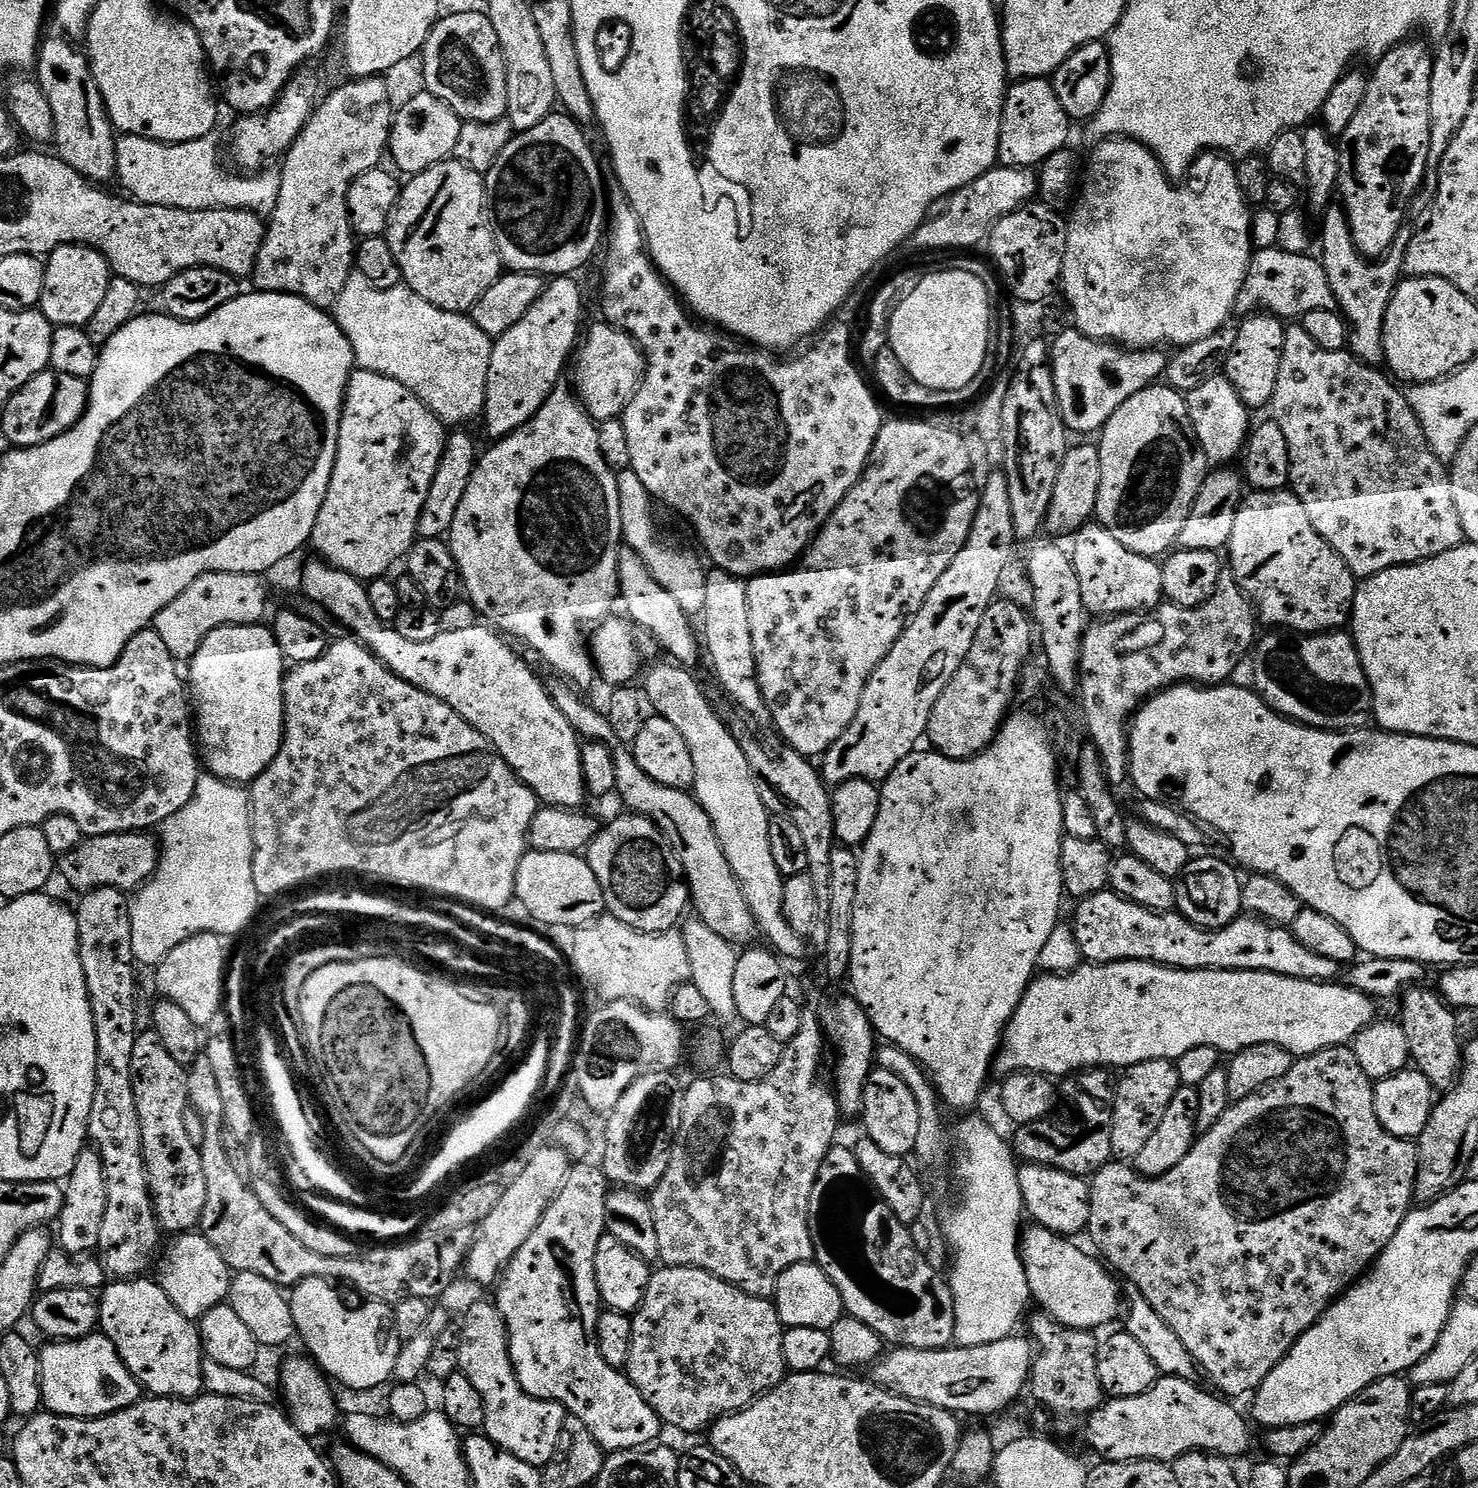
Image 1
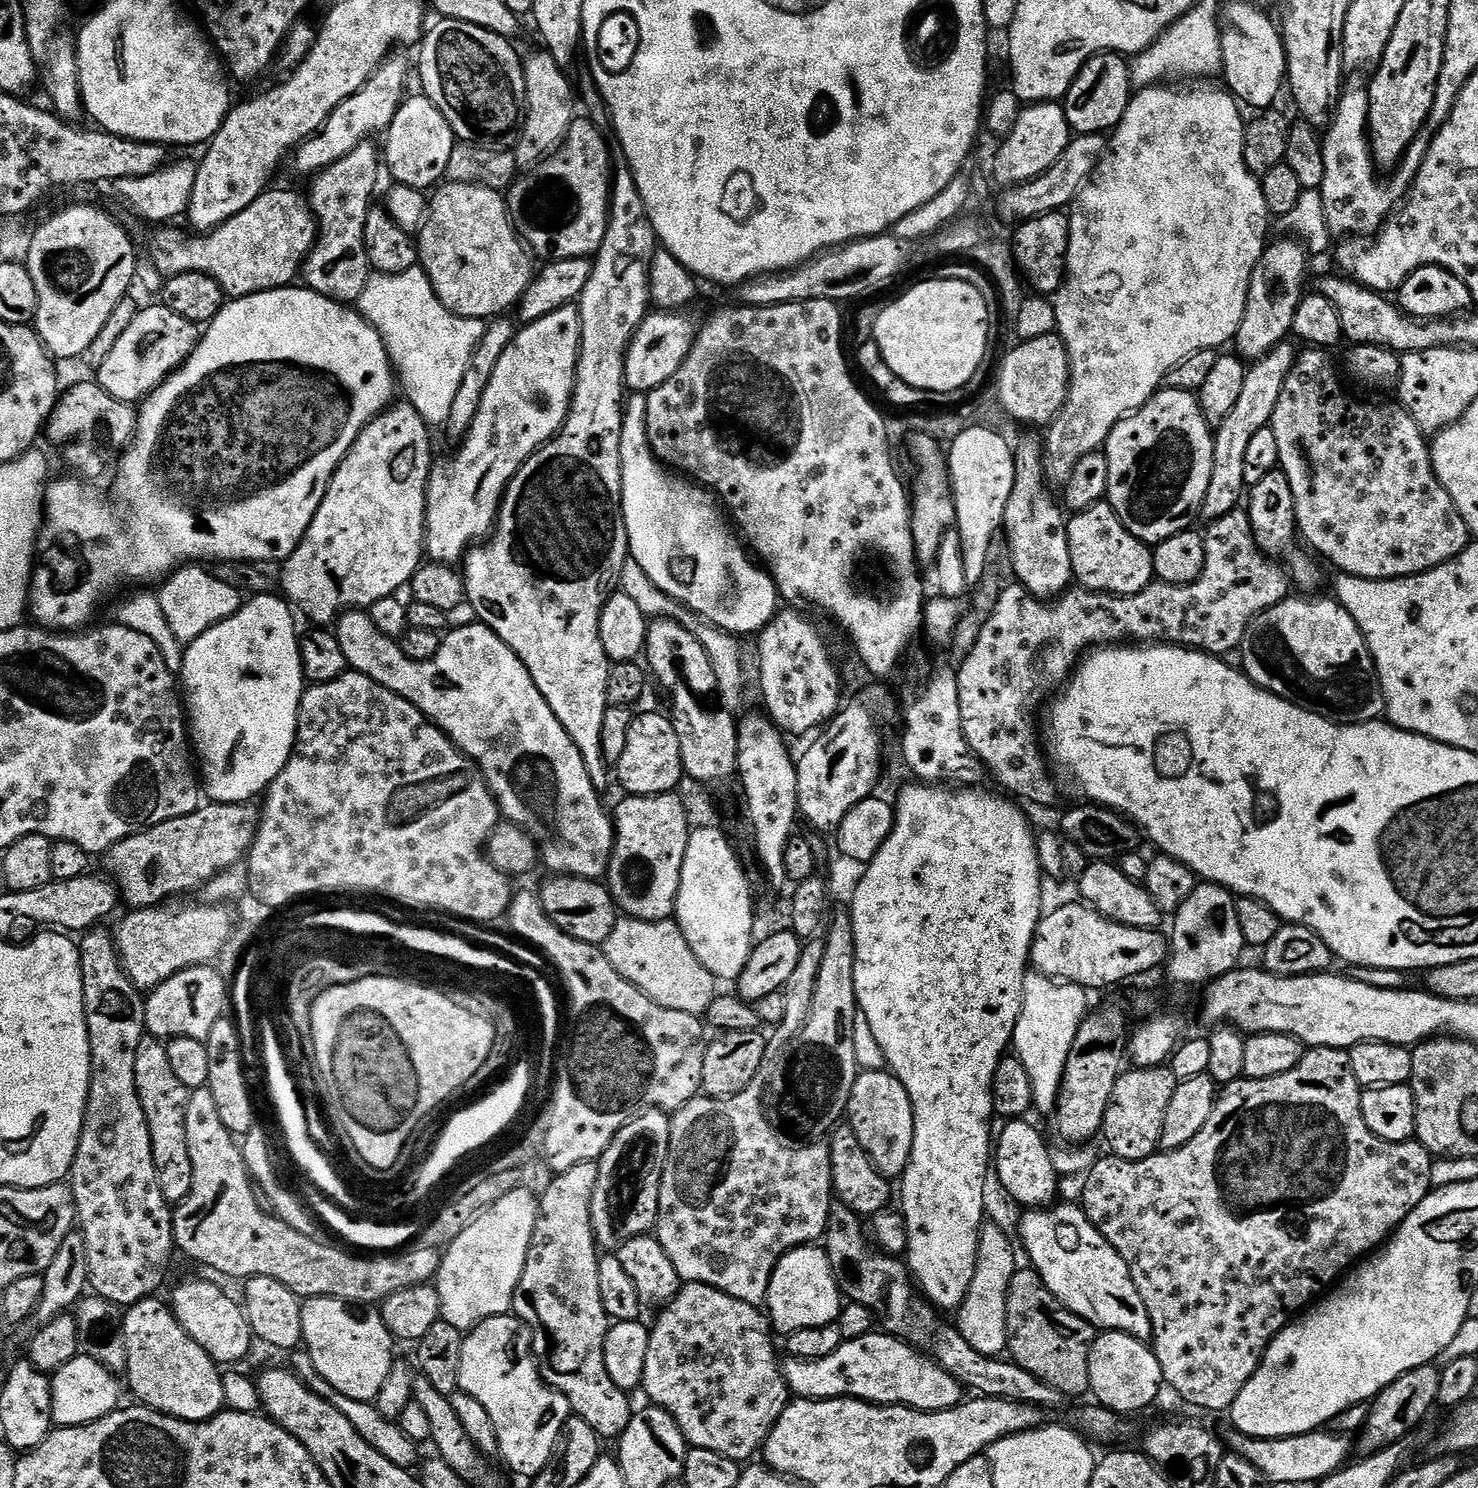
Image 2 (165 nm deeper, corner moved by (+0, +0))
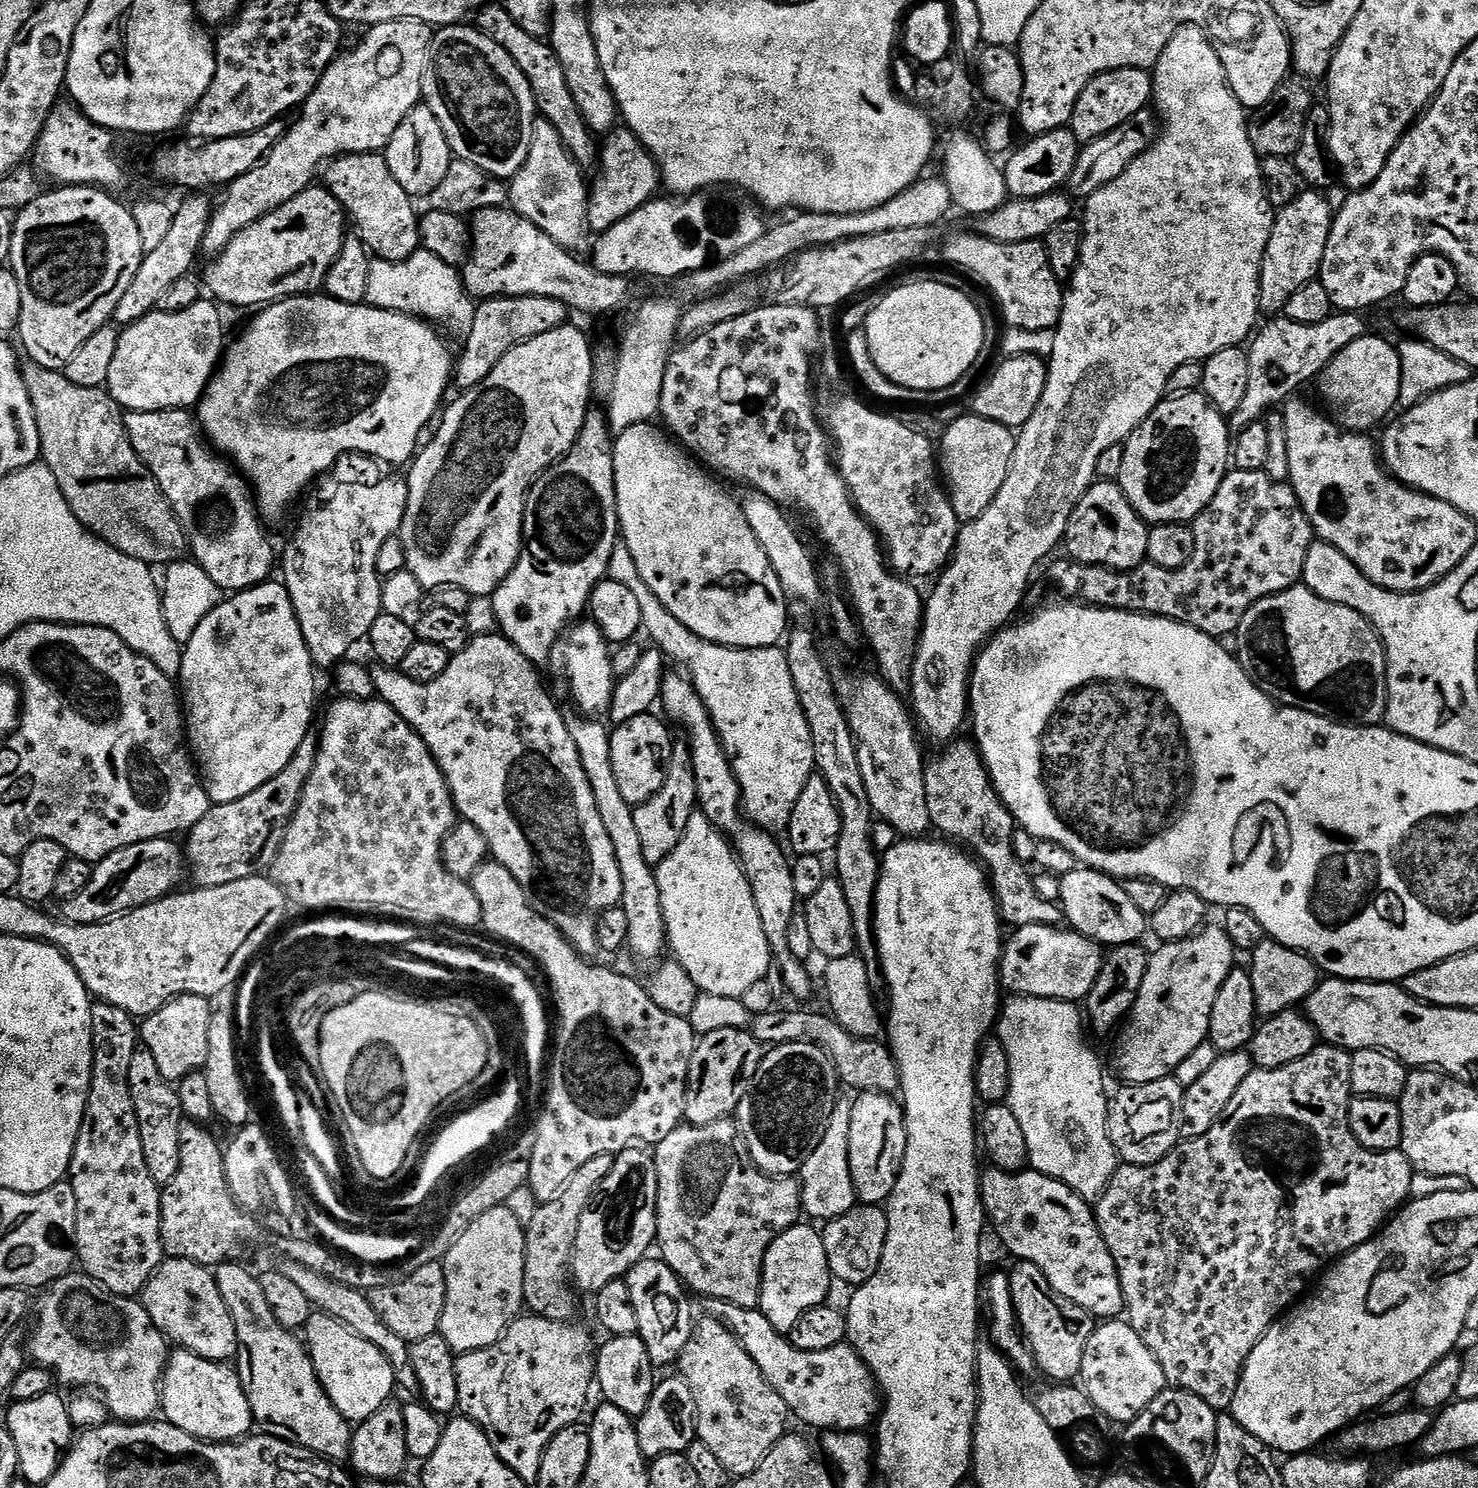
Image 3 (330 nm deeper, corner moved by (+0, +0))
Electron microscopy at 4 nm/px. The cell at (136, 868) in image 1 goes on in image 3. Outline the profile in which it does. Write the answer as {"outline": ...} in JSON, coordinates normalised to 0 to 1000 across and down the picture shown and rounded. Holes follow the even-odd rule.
{"outline":[[[208,491],[207,496],[204,496],[204,501],[199,504],[199,509],[194,512],[194,517],[183,523],[180,528],[175,528],[172,534],[166,534],[166,536],[152,540],[143,540],[139,550],[137,550],[137,552],[127,559],[127,568],[125,567],[123,572],[126,576],[129,591],[131,591],[129,593],[132,596],[153,595],[153,593],[161,593],[164,590],[175,589],[183,584],[191,569],[191,563],[199,550],[199,544],[204,536],[207,523],[210,523],[210,517],[212,517],[216,501],[216,494],[213,491]]]}

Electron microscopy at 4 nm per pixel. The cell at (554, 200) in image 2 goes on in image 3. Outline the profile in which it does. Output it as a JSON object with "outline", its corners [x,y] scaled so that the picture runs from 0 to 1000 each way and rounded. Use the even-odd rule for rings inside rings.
{"outline":[[[424,85],[417,85],[408,92],[405,99],[405,114],[406,119],[403,122],[400,122],[399,131],[398,133],[398,152],[401,157],[405,157],[413,155],[415,149],[421,149],[429,141],[432,141],[439,134],[445,131],[444,126],[447,126],[447,114],[444,112],[444,107],[434,98],[434,95]]]}

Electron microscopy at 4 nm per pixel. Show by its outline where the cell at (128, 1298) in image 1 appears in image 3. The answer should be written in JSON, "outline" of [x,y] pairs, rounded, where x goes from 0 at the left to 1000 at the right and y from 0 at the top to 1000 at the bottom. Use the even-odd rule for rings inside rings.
{"outline":[[[119,907],[114,912],[108,931],[108,945],[112,955],[135,968],[154,970],[171,962],[172,955],[166,928],[154,916],[138,914],[134,910]]]}

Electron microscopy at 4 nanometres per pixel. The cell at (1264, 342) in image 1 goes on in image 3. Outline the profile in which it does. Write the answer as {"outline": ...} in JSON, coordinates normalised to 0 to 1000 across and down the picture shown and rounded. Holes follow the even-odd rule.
{"outline":[[[884,128],[876,136],[873,136],[869,140],[865,140],[862,149],[862,155],[859,155],[859,163],[857,163],[857,171],[854,173],[853,179],[853,208],[853,210],[866,211],[868,210],[870,203],[881,192],[884,192],[887,188],[891,188],[894,179],[894,171],[897,171],[897,163],[900,160],[901,154],[901,146],[903,140],[899,138],[899,134],[895,128]]]}

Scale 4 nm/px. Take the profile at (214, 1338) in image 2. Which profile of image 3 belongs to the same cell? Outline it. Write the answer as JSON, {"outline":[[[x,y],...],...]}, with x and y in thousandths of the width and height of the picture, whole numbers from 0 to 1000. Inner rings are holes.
{"outline":[[[112,846],[98,864],[96,876],[106,893],[125,909],[134,910],[138,914],[154,915],[159,909],[163,908],[158,886],[156,886],[156,880],[150,875],[150,870],[147,870],[145,857],[139,850]]]}

